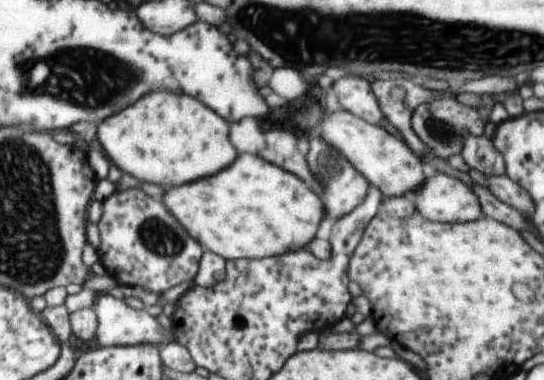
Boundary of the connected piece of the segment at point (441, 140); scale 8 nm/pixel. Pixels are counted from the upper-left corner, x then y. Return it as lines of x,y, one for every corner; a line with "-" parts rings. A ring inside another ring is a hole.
433,96
432,99
419,103
412,111
410,118
412,132
428,149
432,149
434,155
440,157
440,159
461,155
461,137
469,134
480,137
484,133
486,122
487,120
480,117
475,109
456,102
454,98
440,99
438,96

